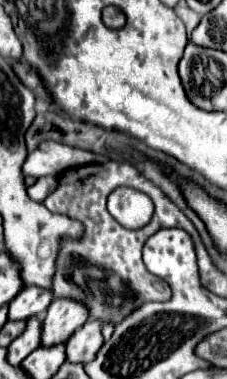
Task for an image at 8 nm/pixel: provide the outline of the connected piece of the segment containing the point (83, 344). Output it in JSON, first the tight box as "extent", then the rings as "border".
{"extent":[67,320,103,362],"border":[[[87,320],[67,342],[67,360],[69,362],[89,362],[99,352],[103,344],[101,320]]]}

